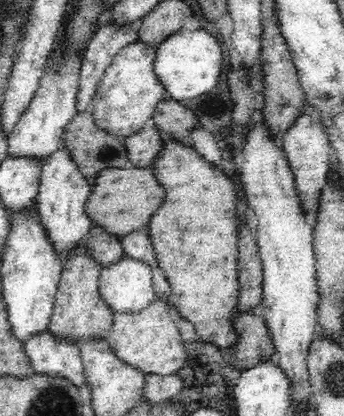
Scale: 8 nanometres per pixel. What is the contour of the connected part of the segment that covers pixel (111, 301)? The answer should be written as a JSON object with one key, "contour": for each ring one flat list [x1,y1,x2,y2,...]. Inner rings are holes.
{"contour":[[123,255,119,261,102,266,99,289,103,301,113,312,139,312,157,299,153,291,153,267,144,261]]}

